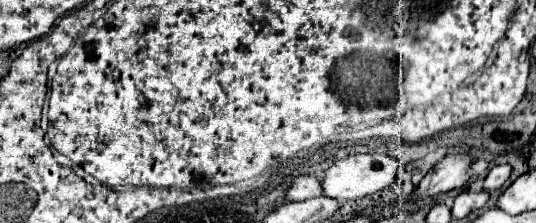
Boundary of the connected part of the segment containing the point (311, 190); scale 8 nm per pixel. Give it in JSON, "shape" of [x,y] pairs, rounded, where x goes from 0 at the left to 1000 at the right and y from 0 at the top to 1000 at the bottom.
{"shape":[[[556,789],[549,798],[541,852],[537,852],[537,897],[575,897],[575,888],[590,888],[597,879],[597,798],[590,789]]]}

